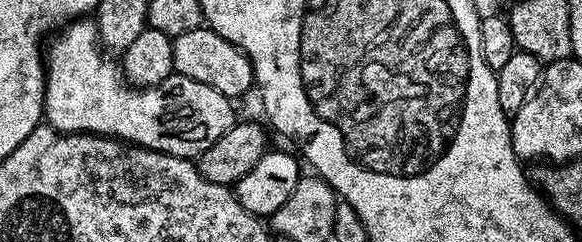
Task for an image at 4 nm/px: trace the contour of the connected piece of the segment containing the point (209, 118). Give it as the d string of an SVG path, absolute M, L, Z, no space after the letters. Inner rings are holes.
M82 17L58 30L52 36L53 44L47 47L47 66L45 69L45 109L44 118L48 126L56 131L79 131L91 135L108 135L152 151L162 151L168 155L196 157L202 155L223 133L232 129L235 116L234 104L219 89L203 85L191 77L176 73L154 87L136 88L125 77L124 71L116 62L108 59L97 33L96 22Z

